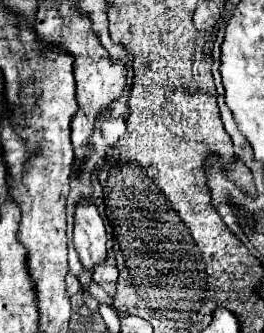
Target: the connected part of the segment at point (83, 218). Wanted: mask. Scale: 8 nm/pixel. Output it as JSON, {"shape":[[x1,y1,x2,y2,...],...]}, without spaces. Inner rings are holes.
{"shape":[[81,201,75,209,73,239,85,271,93,271,95,265,107,259,105,223,91,201]]}

